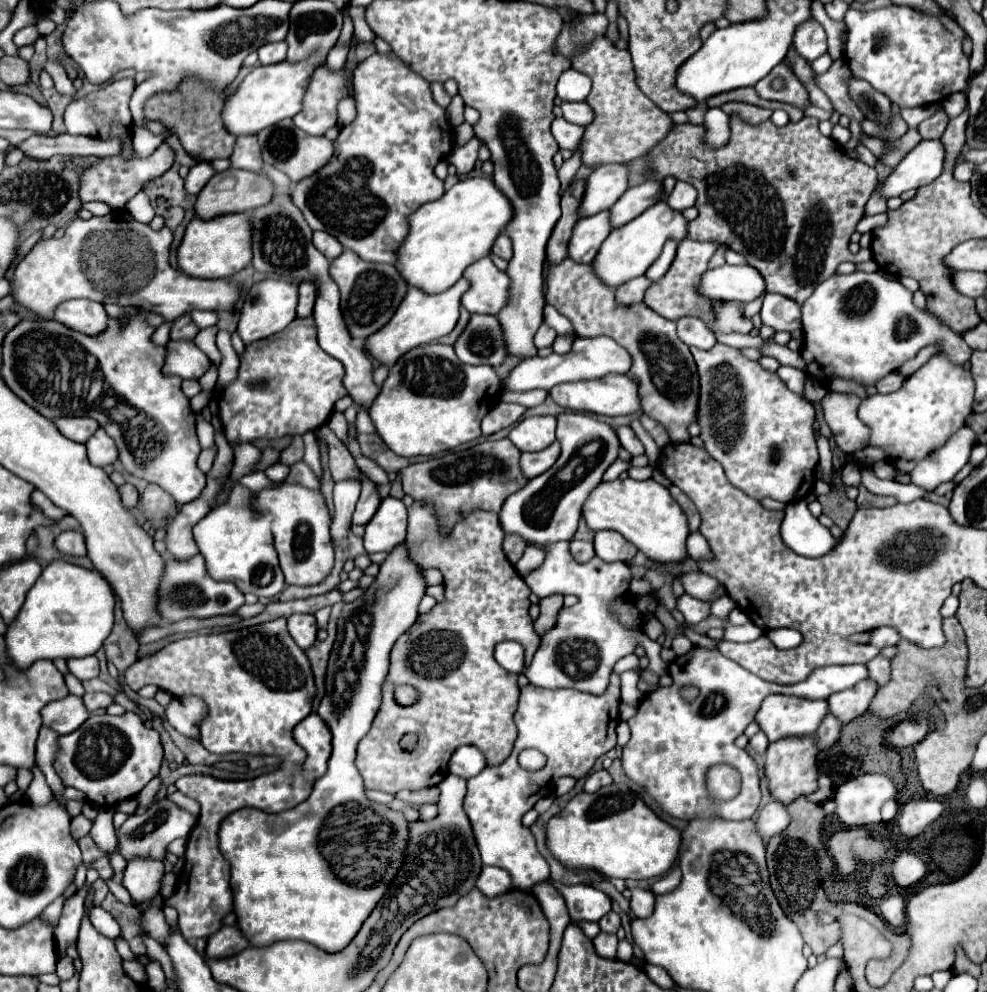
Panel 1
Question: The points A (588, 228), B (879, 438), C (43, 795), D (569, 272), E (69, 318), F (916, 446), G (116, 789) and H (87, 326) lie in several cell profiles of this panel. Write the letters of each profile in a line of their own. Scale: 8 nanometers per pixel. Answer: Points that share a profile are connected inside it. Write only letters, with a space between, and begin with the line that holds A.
A
B F
C
D
E H
G

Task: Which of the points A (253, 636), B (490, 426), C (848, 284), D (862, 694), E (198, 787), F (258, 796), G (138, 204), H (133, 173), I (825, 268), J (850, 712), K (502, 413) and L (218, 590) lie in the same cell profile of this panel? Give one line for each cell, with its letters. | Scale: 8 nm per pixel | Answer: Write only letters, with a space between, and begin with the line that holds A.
A
B K
C
D J
E F
G
H
I
L

